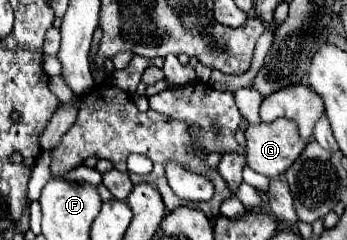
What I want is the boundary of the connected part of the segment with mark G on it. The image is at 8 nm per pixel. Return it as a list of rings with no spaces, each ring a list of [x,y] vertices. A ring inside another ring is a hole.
[[[275,120],[273,124],[259,124],[259,126],[247,126],[247,144],[245,144],[245,156],[247,156],[247,164],[249,168],[253,168],[255,172],[267,176],[267,178],[279,178],[295,160],[297,156],[303,152],[305,142],[301,142],[297,128],[291,120]]]

